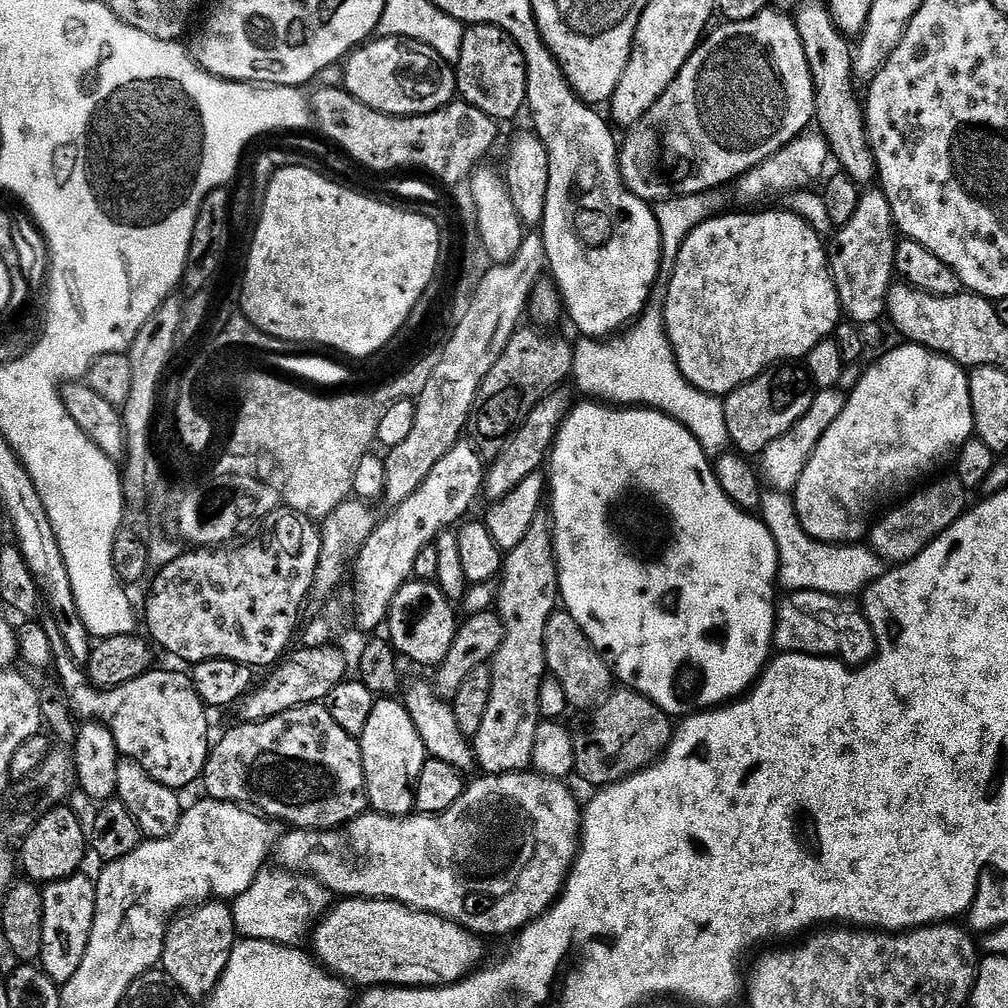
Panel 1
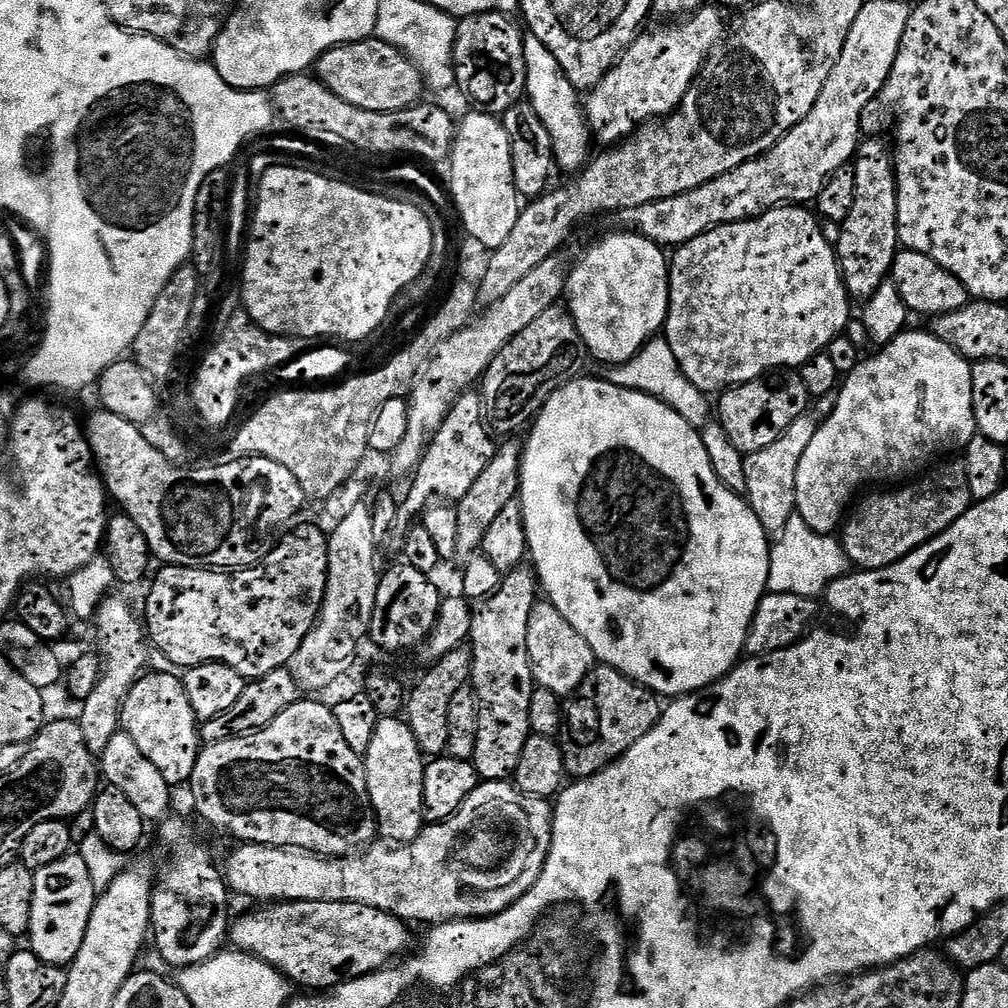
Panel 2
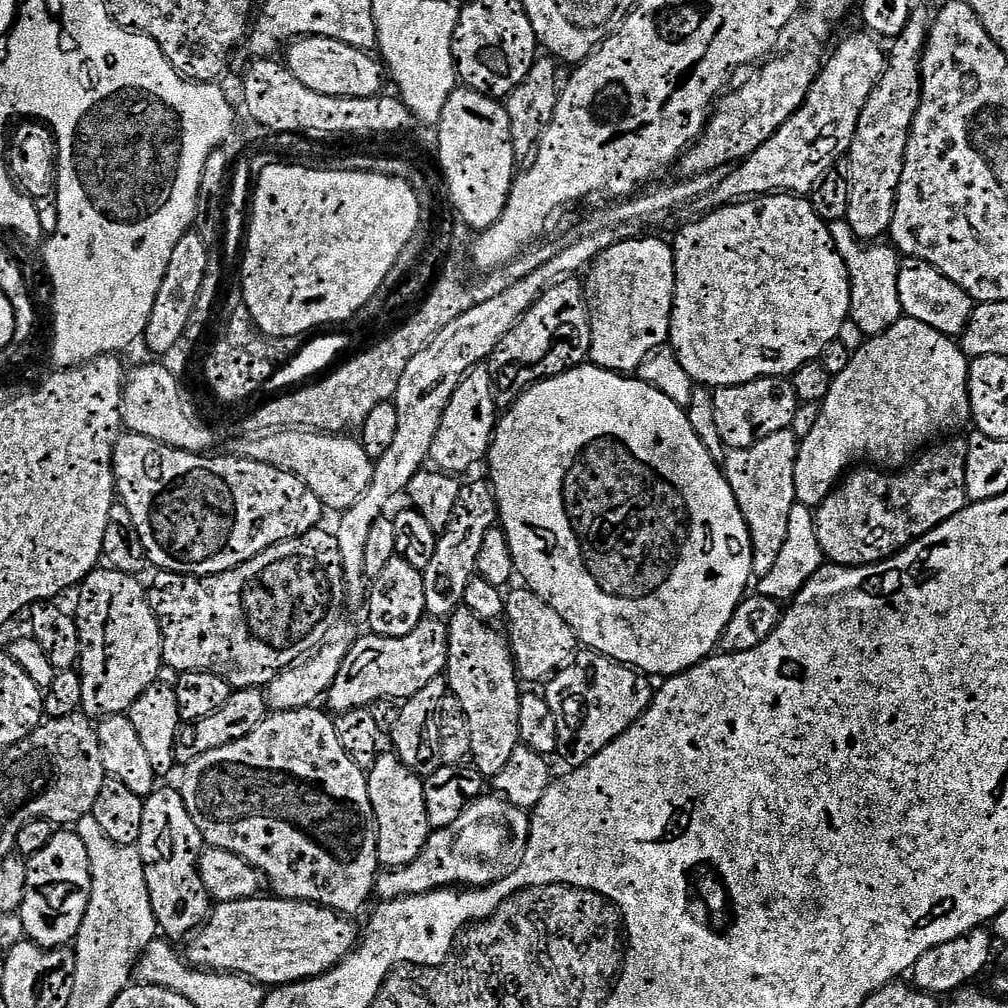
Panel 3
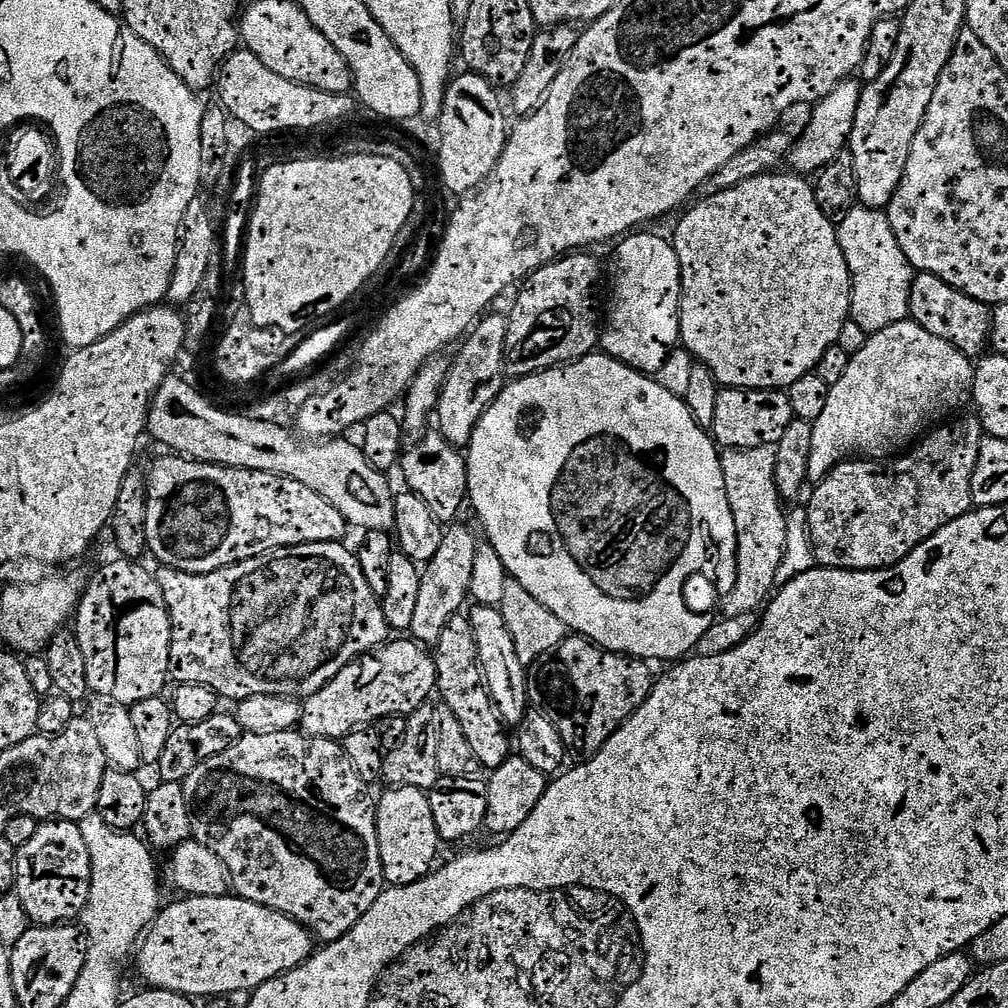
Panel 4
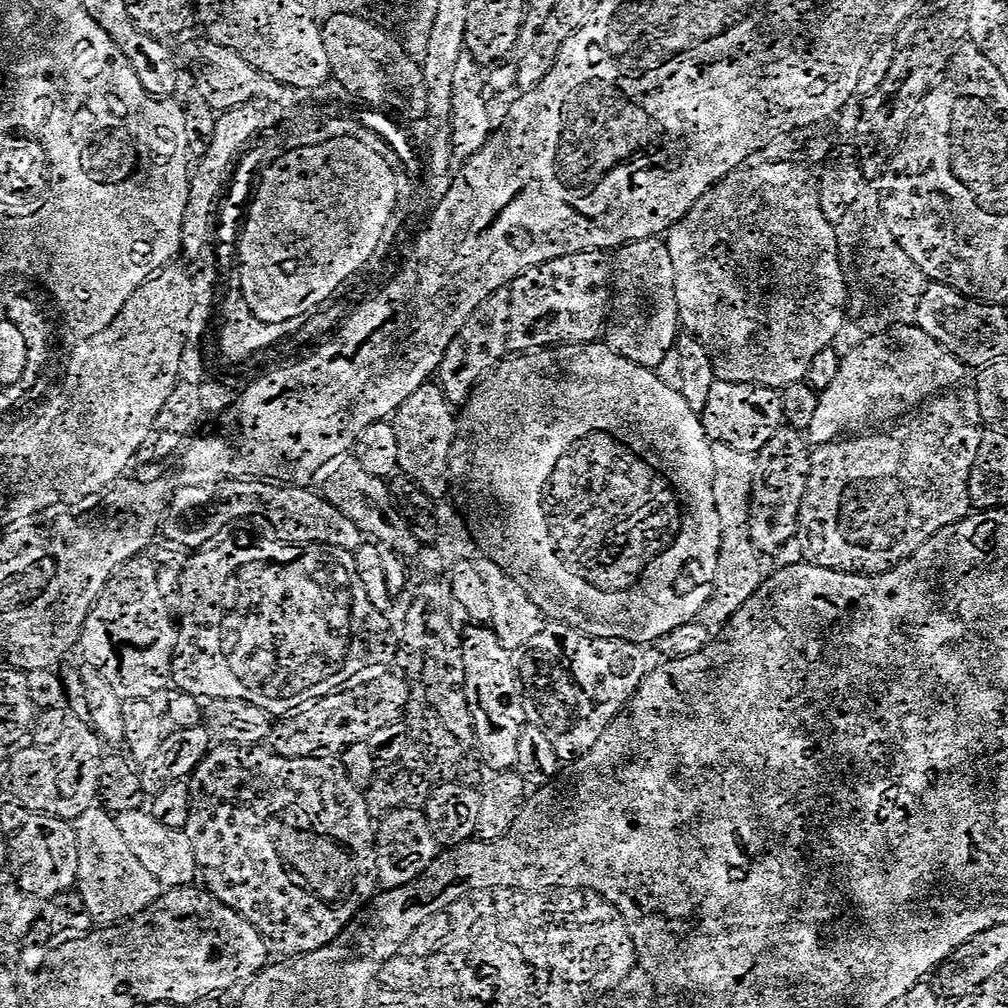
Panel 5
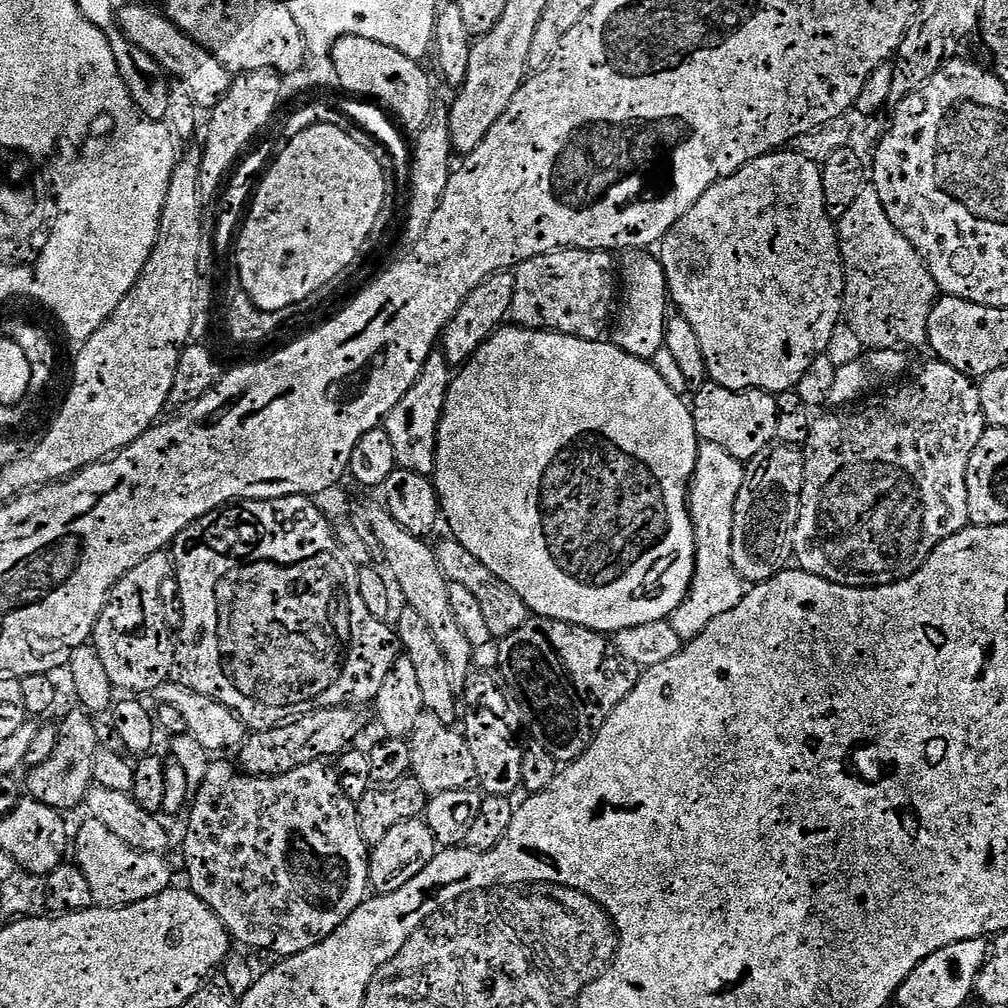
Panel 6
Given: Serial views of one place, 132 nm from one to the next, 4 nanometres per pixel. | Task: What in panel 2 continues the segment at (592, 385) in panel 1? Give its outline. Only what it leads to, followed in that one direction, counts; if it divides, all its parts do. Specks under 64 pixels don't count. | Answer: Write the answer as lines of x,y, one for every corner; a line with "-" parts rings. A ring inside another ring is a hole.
653,338
634,354
625,364
618,364
609,367
606,372
606,379
611,384
622,386
626,390
635,392
645,392
648,396
653,396
656,400
661,400
666,406
670,406
686,422
690,422
693,428
700,430
709,423
708,400
709,397
701,392
690,378
680,369
678,358
674,358
674,350
670,350
667,339

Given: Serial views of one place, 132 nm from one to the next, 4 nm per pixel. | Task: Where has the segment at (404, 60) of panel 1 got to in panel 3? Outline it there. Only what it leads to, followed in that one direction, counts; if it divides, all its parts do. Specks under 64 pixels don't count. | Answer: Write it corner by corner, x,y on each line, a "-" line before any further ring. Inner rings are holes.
302,36
287,45
287,52
286,63
294,78
318,94
334,98
370,98
385,91
385,65
371,51
325,36

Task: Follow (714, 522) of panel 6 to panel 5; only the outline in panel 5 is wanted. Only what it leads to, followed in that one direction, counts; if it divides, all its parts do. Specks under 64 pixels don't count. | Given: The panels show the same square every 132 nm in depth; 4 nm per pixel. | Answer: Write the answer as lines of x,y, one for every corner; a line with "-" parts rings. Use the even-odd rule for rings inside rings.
721,444
712,448
712,501
716,511
716,526
718,536
733,548
732,556
736,560
728,560
724,550
716,553
716,569
712,572
712,591
708,593
707,600
697,610
694,622
703,632
713,633
722,627
735,612
744,605
746,598
754,594
760,584
762,572
759,572
757,561
749,558
748,538
746,535
746,509
748,506
748,491
754,464
749,457
738,454

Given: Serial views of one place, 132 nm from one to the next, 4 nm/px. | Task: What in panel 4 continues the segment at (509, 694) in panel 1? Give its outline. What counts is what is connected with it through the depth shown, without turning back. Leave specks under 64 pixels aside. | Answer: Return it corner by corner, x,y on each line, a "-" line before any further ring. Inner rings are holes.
457,614
450,618
442,638
434,646
436,657
436,686
438,696
444,699
443,707
453,712
466,734
466,742
474,750
481,769
495,770
506,762
510,755
510,736
501,720
492,697
488,695
488,685
484,683
484,673
480,670
480,661
476,658
476,639
467,615

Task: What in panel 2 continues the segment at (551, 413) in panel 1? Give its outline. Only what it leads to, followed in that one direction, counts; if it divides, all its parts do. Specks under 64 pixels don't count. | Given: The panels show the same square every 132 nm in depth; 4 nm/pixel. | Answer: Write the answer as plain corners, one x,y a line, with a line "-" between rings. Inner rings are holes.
508,440
497,447
494,458
478,474
474,486
466,490
466,494
455,505
458,514
458,542
457,549
464,554
472,554
483,545
486,538
486,530
494,523
494,518
502,514
502,510
508,504
517,499
520,490
520,463
524,457
524,450
521,441

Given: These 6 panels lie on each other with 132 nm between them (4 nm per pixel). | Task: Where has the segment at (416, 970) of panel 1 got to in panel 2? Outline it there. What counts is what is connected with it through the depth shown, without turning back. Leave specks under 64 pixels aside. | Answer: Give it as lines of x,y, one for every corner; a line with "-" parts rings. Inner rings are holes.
276,902
265,912
252,912
230,928
231,939
236,939
235,947
250,952
274,966
293,985
301,984
304,990
331,990
346,980
356,980
359,976
368,976
371,972
379,972
381,968
393,963
392,956
400,958
409,951
409,925
397,916
361,904
346,902

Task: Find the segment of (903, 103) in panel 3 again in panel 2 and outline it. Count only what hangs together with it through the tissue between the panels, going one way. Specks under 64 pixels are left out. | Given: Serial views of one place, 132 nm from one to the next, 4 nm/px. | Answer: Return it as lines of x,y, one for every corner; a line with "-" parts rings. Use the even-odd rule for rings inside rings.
868,138
857,147
852,169
854,170
854,206
850,214
839,225
840,237
835,237
834,247
836,258
840,262
840,273
844,279
844,285
849,297
853,301
867,302
878,290
878,286
884,284
890,276
892,264
896,261
900,235
896,219
898,218
898,198
896,197
896,166
893,153
880,138

